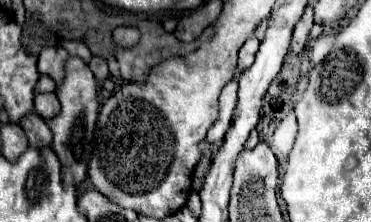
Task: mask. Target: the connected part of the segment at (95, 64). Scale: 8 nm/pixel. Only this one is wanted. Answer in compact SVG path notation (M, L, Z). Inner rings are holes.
M92 57L90 59L90 63L88 63L88 67L92 69L92 73L96 75L96 79L98 81L104 81L106 77L108 77L108 65L106 65L106 59L102 59L102 57Z

